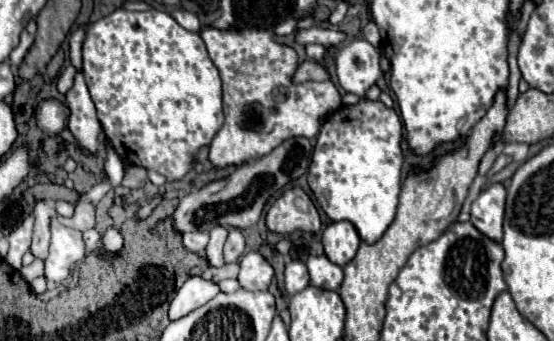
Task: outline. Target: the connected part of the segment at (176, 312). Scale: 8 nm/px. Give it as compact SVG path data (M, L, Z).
M189 277L169 305L169 319L179 321L181 317L189 315L193 309L211 301L217 293L219 287L213 281L205 281L201 277Z

